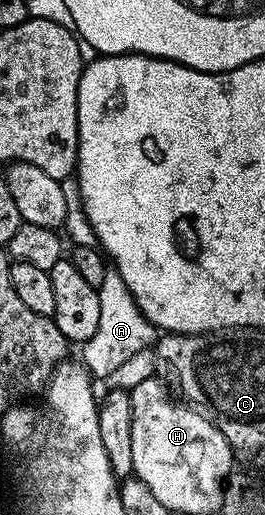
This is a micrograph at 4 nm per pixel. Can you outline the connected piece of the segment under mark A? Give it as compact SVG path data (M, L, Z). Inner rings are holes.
M109 267L98 289L100 304L100 322L97 331L82 344L84 368L99 381L105 381L117 371L130 356L150 348L157 339L157 330L150 320L144 316L133 299L132 292L125 286L125 281L114 267Z

